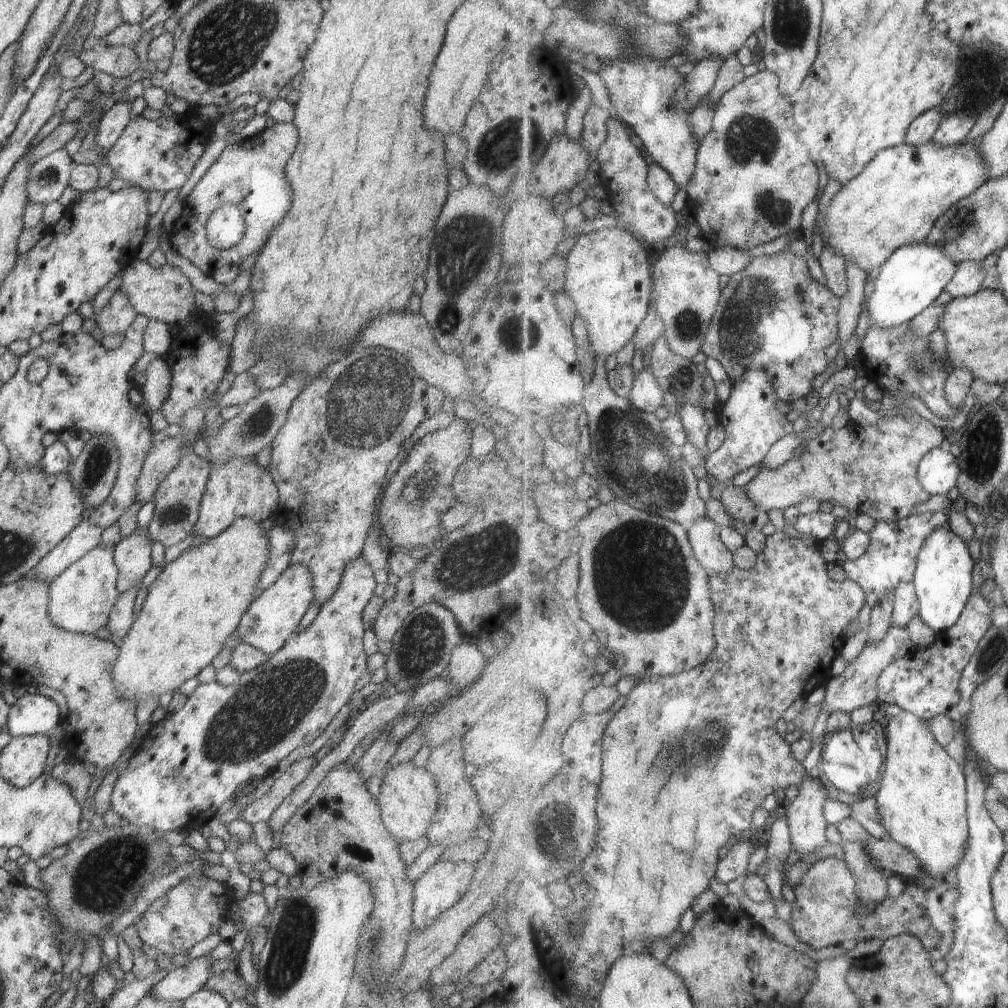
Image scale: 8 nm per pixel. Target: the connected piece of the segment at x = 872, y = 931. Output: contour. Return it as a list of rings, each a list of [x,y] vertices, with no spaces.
[[[829,855],[814,864],[805,872],[803,880],[795,888],[796,901],[793,903],[791,928],[800,941],[805,941],[814,949],[830,948],[841,945],[846,940],[856,940],[857,943],[864,940],[890,940],[890,938],[910,933],[921,937],[926,948],[931,951],[940,946],[942,934],[932,924],[926,904],[931,892],[923,886],[905,886],[906,892],[902,898],[894,898],[894,912],[890,914],[866,914],[858,906],[858,882],[856,876],[843,855]]]

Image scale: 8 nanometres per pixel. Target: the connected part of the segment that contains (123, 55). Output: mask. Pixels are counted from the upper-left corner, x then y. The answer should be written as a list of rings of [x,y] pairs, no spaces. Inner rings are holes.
[[[101,46],[88,52],[81,51],[77,57],[84,66],[115,78],[126,78],[140,66],[140,60],[132,46]]]

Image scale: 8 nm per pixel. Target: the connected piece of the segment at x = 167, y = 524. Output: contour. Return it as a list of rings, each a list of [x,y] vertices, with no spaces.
[[[196,453],[182,456],[180,464],[162,480],[155,492],[154,516],[147,527],[148,536],[162,546],[174,546],[183,542],[191,534],[199,519],[199,508],[208,484],[211,464],[208,458]]]

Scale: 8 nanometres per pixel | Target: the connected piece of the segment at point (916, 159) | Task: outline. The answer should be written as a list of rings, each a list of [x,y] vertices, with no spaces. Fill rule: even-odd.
[[[932,140],[924,146],[904,143],[889,148],[834,198],[822,222],[825,246],[840,252],[847,264],[856,264],[874,276],[899,248],[927,239],[950,208],[974,196],[990,181],[982,140],[952,146]]]

